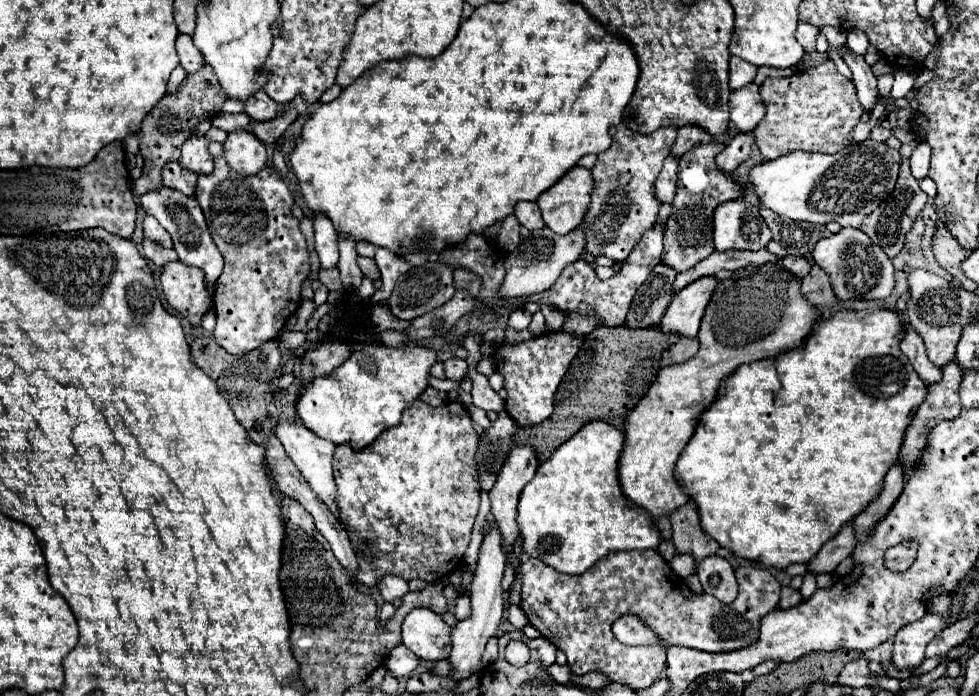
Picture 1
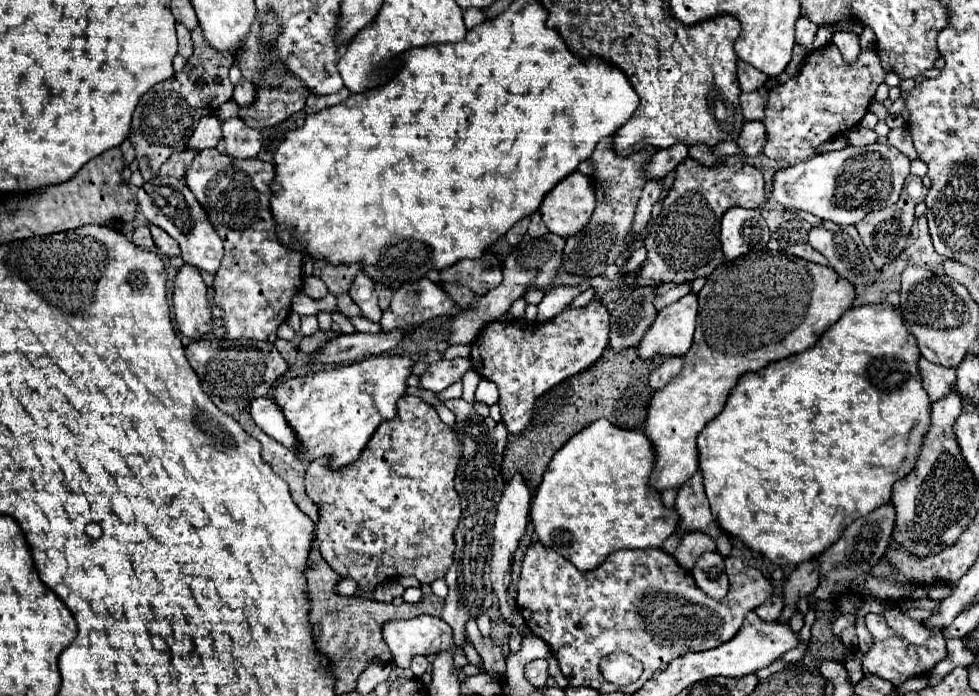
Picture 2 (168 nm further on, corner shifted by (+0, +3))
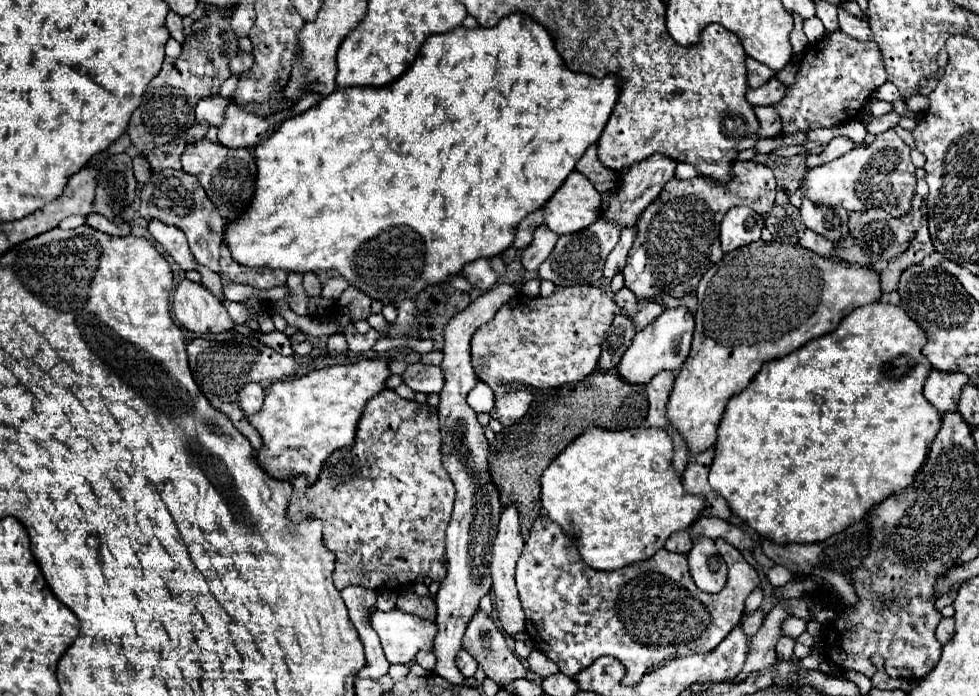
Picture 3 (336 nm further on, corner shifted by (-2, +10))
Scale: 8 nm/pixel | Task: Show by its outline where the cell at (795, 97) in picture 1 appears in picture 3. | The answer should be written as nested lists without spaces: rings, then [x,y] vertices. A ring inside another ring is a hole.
[[[833,32],[811,46],[815,48],[809,48],[803,54],[793,88],[789,88],[785,98],[775,106],[783,120],[783,134],[833,128],[857,118],[863,112],[867,98],[887,80],[877,42],[859,42],[843,32]]]

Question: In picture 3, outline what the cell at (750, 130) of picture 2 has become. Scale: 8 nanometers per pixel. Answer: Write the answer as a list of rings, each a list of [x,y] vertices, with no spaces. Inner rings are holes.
[[[755,108],[755,116],[759,120],[759,130],[761,130],[761,138],[773,138],[781,134],[781,118],[777,114],[777,110],[771,108]]]

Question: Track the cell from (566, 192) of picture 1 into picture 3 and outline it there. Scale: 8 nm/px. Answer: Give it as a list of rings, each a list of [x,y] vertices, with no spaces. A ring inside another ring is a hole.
[[[571,172],[545,204],[545,224],[559,236],[585,230],[601,214],[601,194],[579,172]]]

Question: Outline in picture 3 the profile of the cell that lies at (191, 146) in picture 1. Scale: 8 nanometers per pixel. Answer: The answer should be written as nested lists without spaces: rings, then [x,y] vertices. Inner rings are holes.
[[[211,94],[211,96],[203,98],[199,102],[199,106],[195,108],[197,120],[205,120],[213,126],[219,126],[219,122],[223,120],[223,110],[227,108],[229,102],[231,102],[231,98],[223,98],[221,94]]]

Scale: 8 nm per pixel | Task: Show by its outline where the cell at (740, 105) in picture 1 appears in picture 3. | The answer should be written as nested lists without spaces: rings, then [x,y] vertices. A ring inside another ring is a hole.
[[[773,76],[765,86],[749,90],[747,92],[747,102],[751,106],[775,106],[785,96],[785,92],[787,92],[785,84],[781,84],[777,80],[777,76]]]

